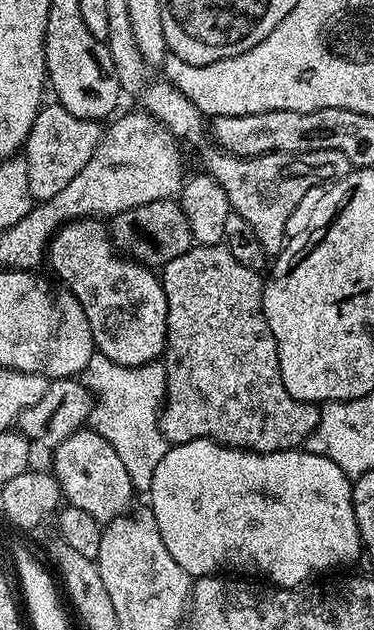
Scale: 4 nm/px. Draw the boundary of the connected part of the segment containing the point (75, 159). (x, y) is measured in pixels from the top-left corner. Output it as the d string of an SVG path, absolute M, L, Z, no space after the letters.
M57 103L43 104L24 142L31 198L41 203L52 199L52 195L60 195L60 191L64 191L64 187L68 187L68 183L72 183L72 179L84 171L88 159L92 159L92 151L102 140L103 132L99 122L80 119Z

